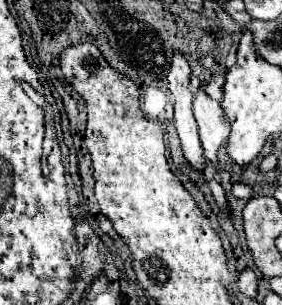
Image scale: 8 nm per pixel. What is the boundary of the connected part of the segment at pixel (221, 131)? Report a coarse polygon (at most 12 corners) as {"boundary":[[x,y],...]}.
{"boundary":[[199,85],[193,111],[205,157],[217,149],[229,137],[221,105]]}

